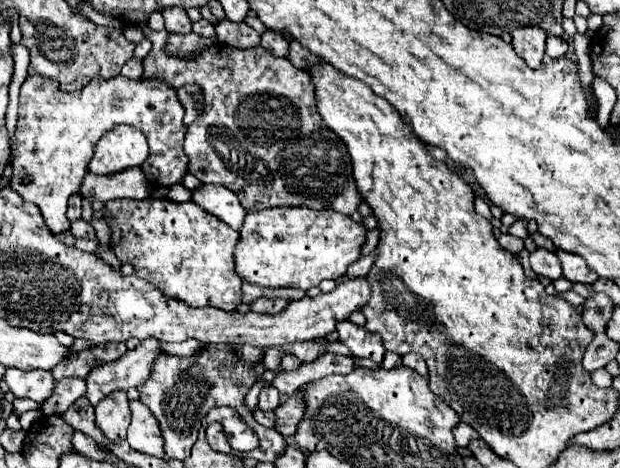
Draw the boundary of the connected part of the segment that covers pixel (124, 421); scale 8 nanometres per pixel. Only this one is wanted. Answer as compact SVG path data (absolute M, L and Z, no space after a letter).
M127 391L109 393L95 407L95 415L97 415L97 425L105 437L111 437L111 441L125 439L131 421Z

